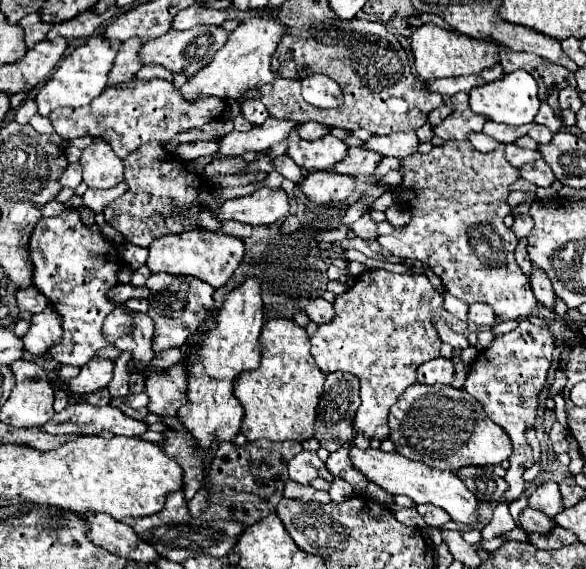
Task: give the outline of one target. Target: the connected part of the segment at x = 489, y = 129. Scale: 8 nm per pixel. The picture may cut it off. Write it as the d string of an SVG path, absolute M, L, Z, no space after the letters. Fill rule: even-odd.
M488 121L482 129L486 135L502 141L502 143L514 143L518 141L520 137L524 137L528 133L528 125L524 127L508 127L508 125L502 125L502 123L496 123L496 121Z

